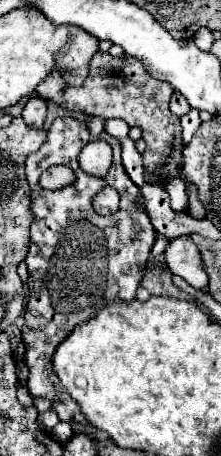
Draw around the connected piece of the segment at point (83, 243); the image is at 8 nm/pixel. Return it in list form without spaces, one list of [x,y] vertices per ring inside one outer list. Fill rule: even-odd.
[[[56,118],[48,130],[48,140],[42,148],[26,160],[26,180],[32,186],[32,212],[34,222],[30,228],[30,252],[26,266],[30,272],[28,304],[22,326],[22,340],[26,344],[26,364],[30,368],[28,390],[32,396],[54,400],[50,356],[54,348],[74,330],[76,324],[90,318],[98,308],[114,300],[132,300],[144,276],[150,250],[154,246],[156,230],[150,216],[136,202],[140,188],[128,178],[120,160],[120,142],[108,132],[92,136],[86,122],[80,118]],[[92,140],[106,140],[114,150],[114,160],[104,178],[90,176],[80,170],[78,154]],[[56,164],[72,168],[76,182],[60,190],[44,190],[38,186],[40,174]],[[106,186],[116,188],[120,194],[120,208],[110,216],[100,216],[92,210],[92,198]]]

